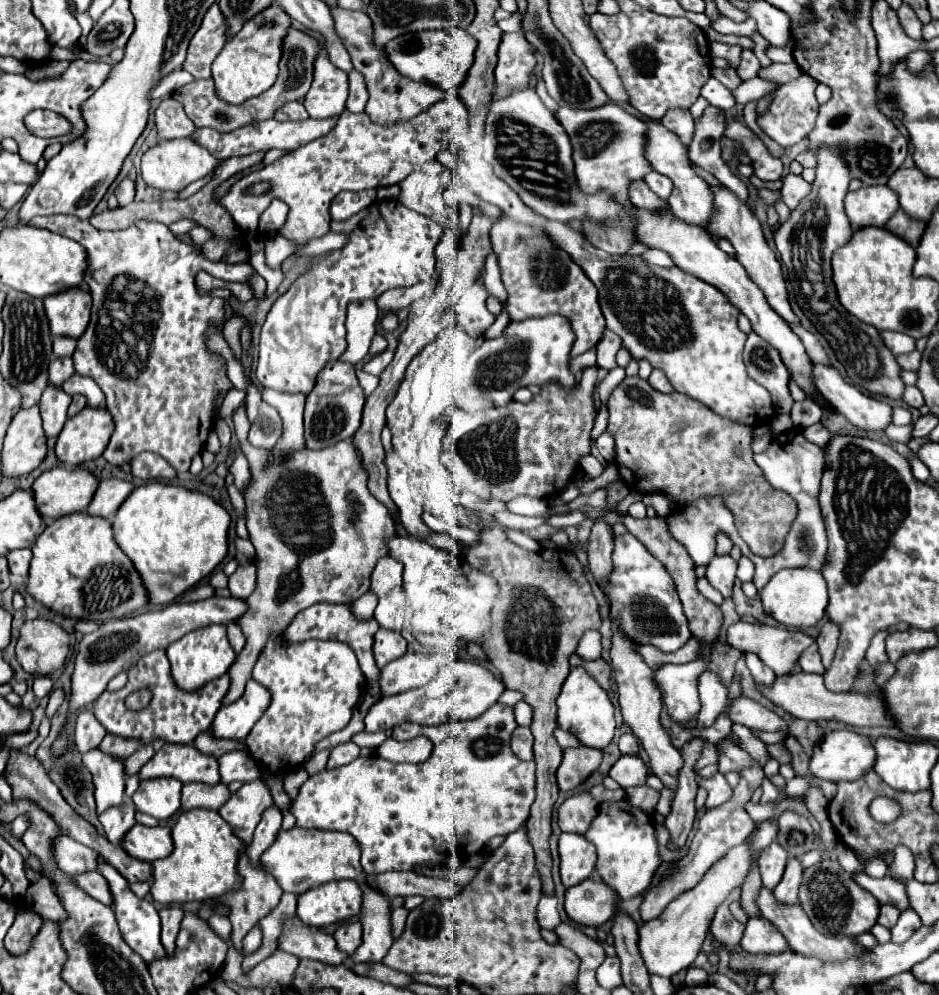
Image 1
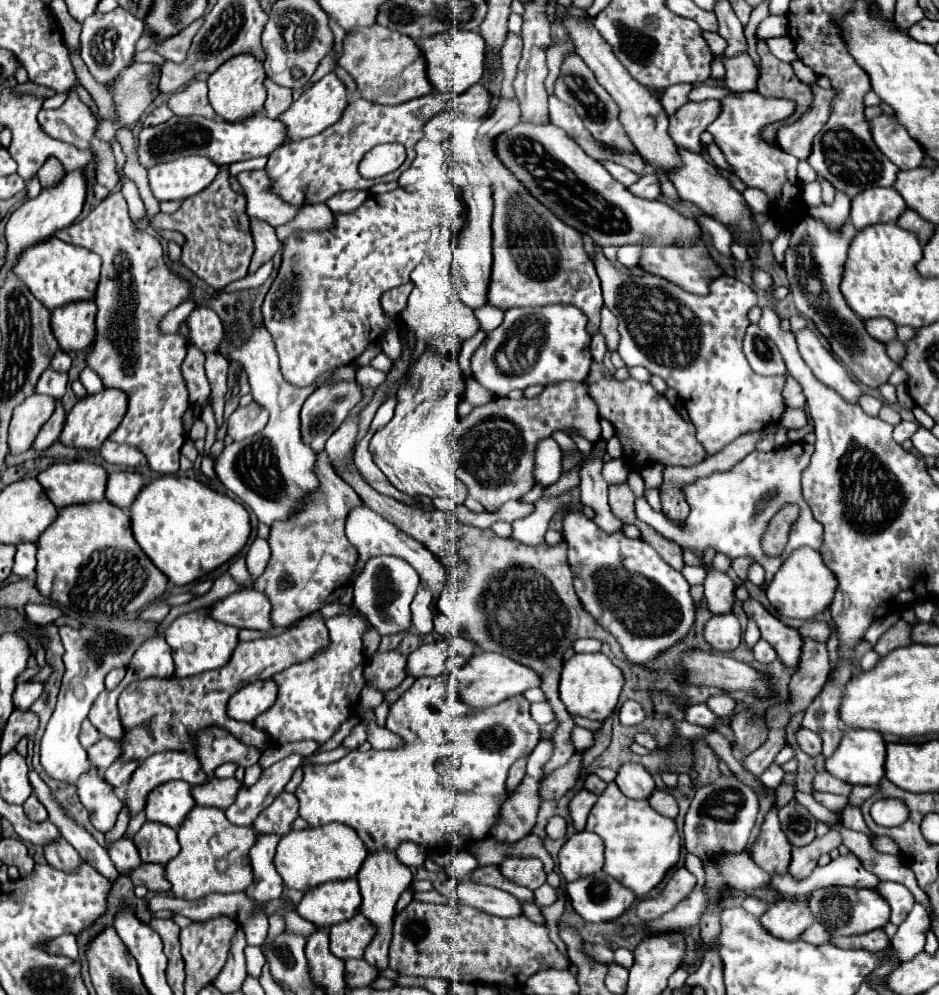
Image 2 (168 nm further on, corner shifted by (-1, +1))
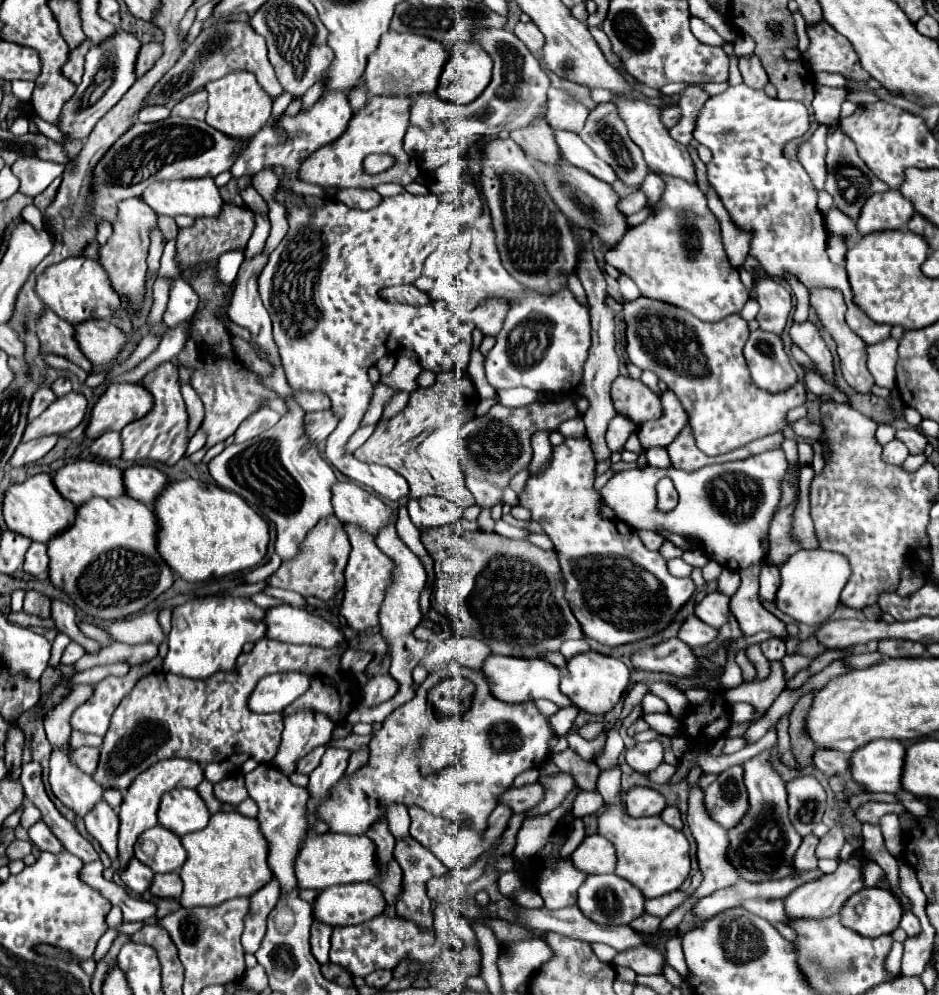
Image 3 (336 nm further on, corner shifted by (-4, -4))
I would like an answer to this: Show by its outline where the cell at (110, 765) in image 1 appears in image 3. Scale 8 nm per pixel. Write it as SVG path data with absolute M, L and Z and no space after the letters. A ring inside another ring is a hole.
M100 800L88 816L84 816L86 830L100 842L100 846L106 850L106 854L114 860L118 854L118 814L112 810L112 806L106 800Z

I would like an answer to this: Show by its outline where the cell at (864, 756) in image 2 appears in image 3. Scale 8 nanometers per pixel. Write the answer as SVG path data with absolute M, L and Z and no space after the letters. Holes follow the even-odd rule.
M874 740L848 758L850 776L868 792L892 792L900 788L904 746L896 740Z

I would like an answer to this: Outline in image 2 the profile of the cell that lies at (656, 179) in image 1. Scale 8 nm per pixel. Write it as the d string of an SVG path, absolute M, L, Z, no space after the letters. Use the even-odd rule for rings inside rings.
M643 175L637 183L629 187L629 191L641 199L657 199L657 195L661 195L659 181L655 175Z

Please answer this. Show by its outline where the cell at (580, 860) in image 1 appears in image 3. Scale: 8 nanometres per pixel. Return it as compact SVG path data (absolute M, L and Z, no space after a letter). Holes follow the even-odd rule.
M600 834L586 836L570 860L584 874L612 874L616 868L614 846Z

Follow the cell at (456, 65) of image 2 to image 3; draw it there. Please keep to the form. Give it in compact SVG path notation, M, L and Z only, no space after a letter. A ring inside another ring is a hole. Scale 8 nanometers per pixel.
M456 42L444 64L436 94L454 104L470 104L490 82L492 58L474 42Z

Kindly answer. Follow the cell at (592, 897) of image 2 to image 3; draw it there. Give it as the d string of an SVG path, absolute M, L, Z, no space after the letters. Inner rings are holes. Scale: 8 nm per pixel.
M616 874L588 876L578 890L578 908L586 918L600 924L630 924L634 918L644 914L644 896L636 886Z

